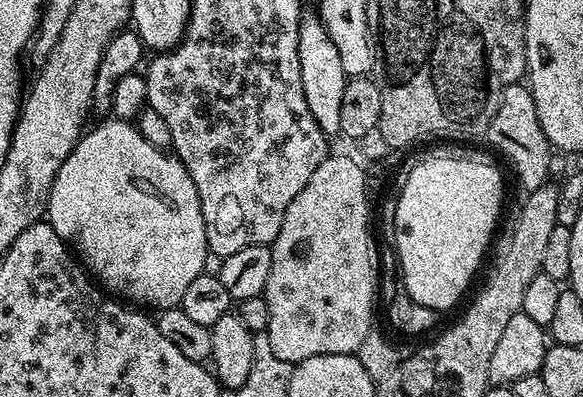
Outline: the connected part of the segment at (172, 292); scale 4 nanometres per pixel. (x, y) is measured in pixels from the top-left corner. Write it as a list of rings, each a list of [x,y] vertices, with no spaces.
[[[116,117],[107,118],[109,119],[105,120],[104,123],[97,124],[95,128],[92,126],[90,129],[84,130],[77,141],[77,145],[69,153],[69,157],[65,157],[61,169],[57,169],[57,177],[53,181],[53,189],[49,193],[49,201],[47,202],[46,222],[51,224],[51,228],[57,233],[57,237],[61,237],[68,248],[78,256],[82,266],[94,276],[98,286],[104,292],[110,293],[128,304],[142,305],[144,308],[178,307],[185,297],[185,289],[189,289],[189,284],[199,275],[204,274],[206,267],[203,266],[206,265],[207,259],[209,260],[205,221],[201,213],[201,201],[197,197],[197,185],[193,185],[193,177],[189,177],[183,162],[164,148],[149,145],[149,141],[145,141],[145,137],[141,137],[138,126],[134,122]]]

